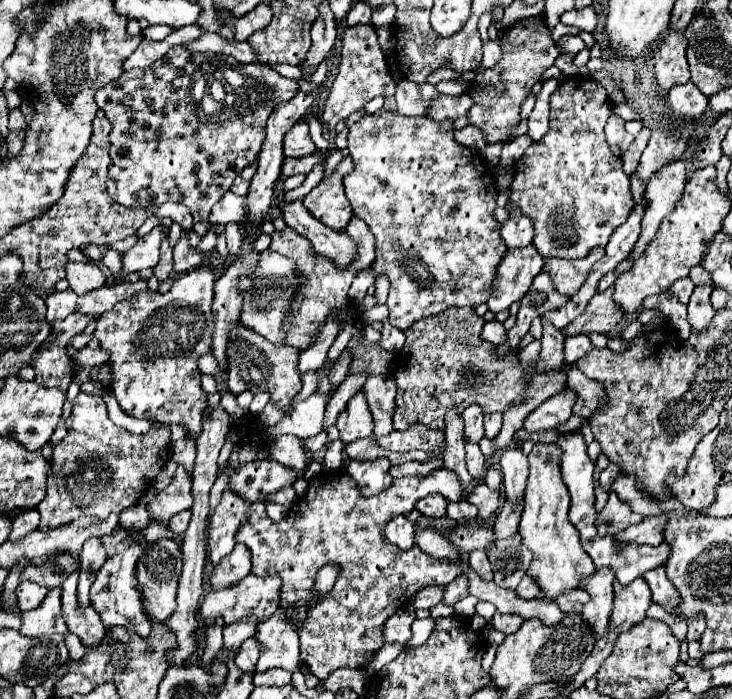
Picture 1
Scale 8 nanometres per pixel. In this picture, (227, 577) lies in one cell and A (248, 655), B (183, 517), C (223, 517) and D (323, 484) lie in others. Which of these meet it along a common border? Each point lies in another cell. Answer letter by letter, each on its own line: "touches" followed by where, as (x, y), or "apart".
A: apart
B: apart
C: touches (225, 556)
D: touches (250, 554)

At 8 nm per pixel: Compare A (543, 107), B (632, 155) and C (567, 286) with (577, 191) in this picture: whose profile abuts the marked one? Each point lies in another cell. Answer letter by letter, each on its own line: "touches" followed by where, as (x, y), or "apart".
A: touches (549, 111)
B: touches (622, 168)
C: touches (575, 259)

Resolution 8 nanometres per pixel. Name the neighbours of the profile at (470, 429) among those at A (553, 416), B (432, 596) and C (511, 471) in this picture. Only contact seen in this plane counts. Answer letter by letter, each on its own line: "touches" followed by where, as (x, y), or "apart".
A: apart
B: apart
C: apart

